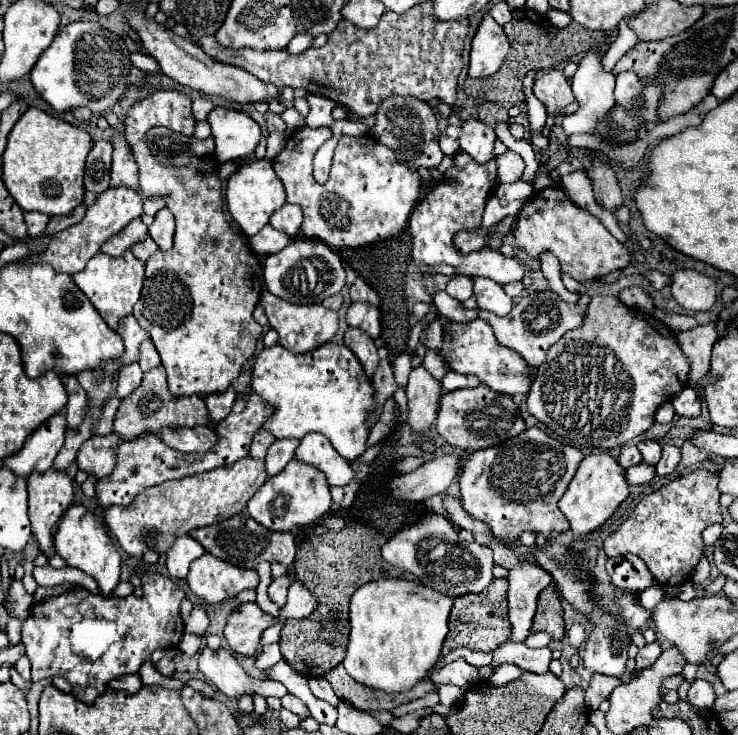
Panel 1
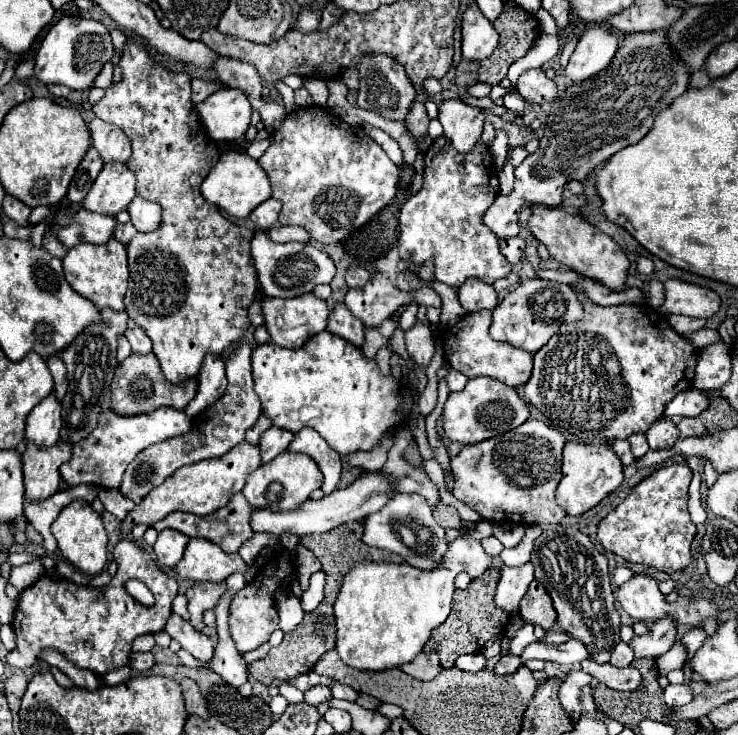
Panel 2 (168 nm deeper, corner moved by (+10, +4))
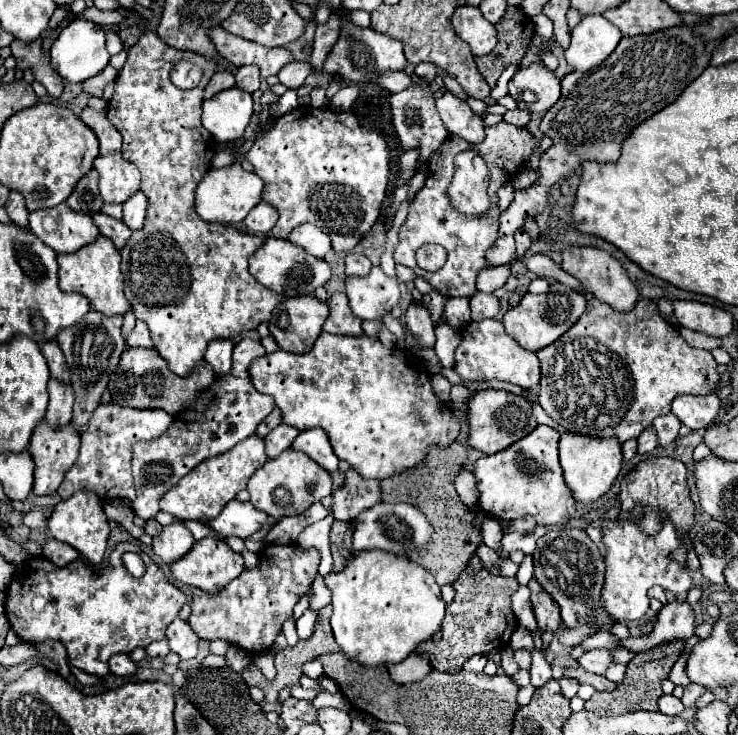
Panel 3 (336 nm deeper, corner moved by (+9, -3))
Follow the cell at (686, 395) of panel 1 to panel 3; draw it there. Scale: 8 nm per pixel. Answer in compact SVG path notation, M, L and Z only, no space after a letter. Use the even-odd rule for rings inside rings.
M717 392L705 396L679 396L671 404L671 412L691 430L707 428L721 408Z

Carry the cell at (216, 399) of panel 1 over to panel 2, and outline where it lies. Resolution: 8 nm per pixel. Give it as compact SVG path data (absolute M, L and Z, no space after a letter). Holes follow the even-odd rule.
M208 353L208 357L202 363L202 369L198 373L198 383L200 385L198 385L196 397L184 409L190 417L198 415L200 411L204 411L212 403L216 403L216 399L220 395L224 395L224 391L226 391L226 371L224 371L224 361L220 355Z

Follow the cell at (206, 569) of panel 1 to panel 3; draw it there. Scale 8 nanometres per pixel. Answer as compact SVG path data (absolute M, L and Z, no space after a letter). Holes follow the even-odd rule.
M203 538L199 542L195 542L193 548L179 562L171 564L171 572L181 584L195 586L195 588L201 588L201 590L211 592L211 594L219 592L233 578L237 578L243 570L245 570L245 564L243 564L241 554L233 552L225 542L221 542L217 538Z

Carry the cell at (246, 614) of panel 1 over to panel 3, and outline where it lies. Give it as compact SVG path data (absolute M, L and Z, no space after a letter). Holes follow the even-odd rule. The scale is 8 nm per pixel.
M297 544L265 546L259 554L257 568L241 572L221 592L209 594L199 588L191 590L191 628L201 640L225 640L247 652L269 650L283 622L293 616L293 606L317 576L319 560L321 556L315 548L301 550Z

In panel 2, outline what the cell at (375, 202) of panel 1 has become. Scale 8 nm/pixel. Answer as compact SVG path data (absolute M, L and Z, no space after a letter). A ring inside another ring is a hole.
M302 107L286 115L282 125L274 131L270 147L258 159L258 165L266 171L272 183L272 197L282 201L280 223L282 225L304 225L312 231L312 239L322 245L338 243L352 229L362 227L386 207L396 195L396 185L400 179L398 167L390 161L386 151L374 143L362 127L350 127L340 117L330 115L322 107Z

